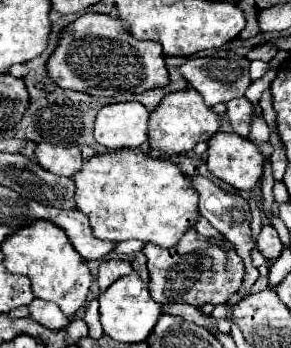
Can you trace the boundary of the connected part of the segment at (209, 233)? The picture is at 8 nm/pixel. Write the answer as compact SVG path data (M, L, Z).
M202 215L198 217L198 221L196 221L196 225L194 225L194 229L200 233L200 235L204 235L204 237L212 237L212 239L222 239L222 233L218 233L210 223L208 223L208 219L204 219Z

